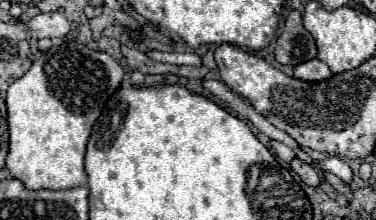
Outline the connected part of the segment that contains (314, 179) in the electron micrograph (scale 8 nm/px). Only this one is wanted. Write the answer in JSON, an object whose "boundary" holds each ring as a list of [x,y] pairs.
{"boundary":[[[295,157],[295,159],[291,159],[289,165],[291,165],[291,169],[293,169],[293,171],[295,171],[295,173],[297,173],[297,175],[307,183],[307,185],[317,187],[317,185],[321,183],[321,175],[319,175],[319,173],[317,173],[309,163],[303,163],[301,159]]]}

